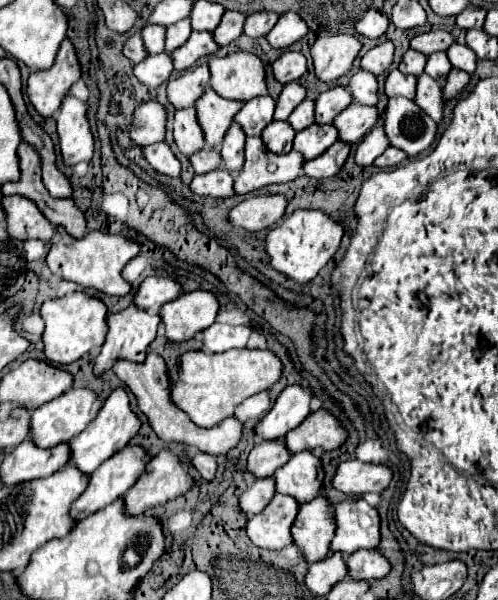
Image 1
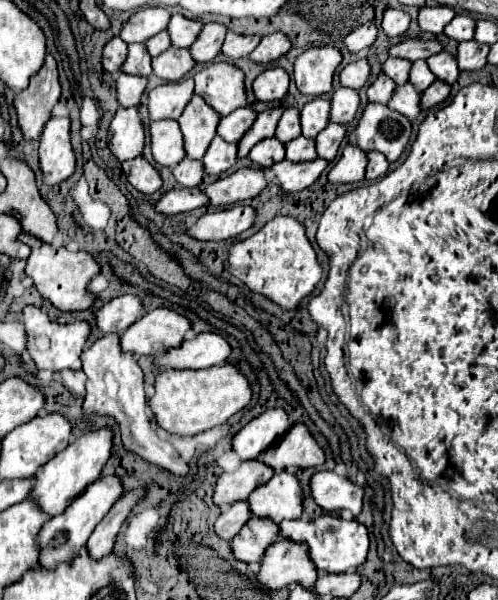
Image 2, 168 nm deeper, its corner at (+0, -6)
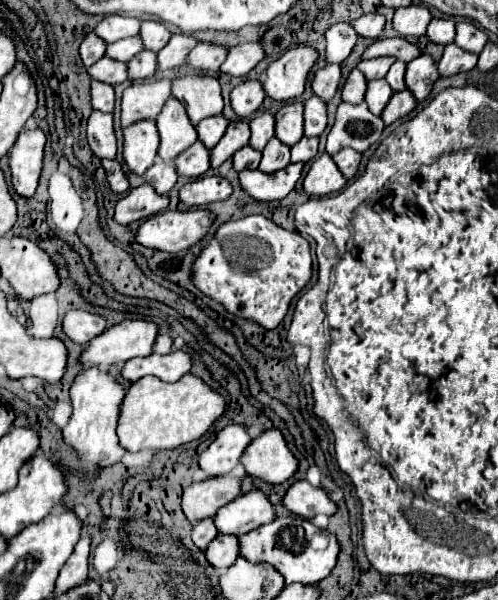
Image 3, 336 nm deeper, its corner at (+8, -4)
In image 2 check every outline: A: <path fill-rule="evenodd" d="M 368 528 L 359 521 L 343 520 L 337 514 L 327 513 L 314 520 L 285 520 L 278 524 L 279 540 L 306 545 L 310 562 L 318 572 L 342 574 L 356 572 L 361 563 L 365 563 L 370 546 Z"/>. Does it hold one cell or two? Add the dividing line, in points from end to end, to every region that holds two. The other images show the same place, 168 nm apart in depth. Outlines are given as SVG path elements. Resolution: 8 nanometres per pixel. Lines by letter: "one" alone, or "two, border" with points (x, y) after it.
A: one

